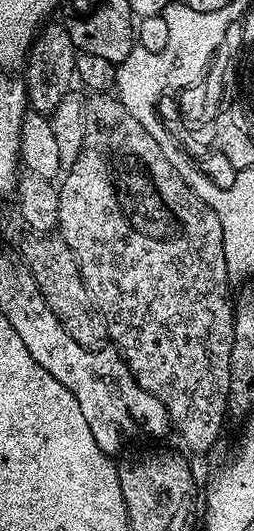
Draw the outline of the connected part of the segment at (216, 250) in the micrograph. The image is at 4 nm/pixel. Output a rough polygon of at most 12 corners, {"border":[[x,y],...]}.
{"border":[[110,93],[57,230],[190,451],[228,419],[220,217]]}

